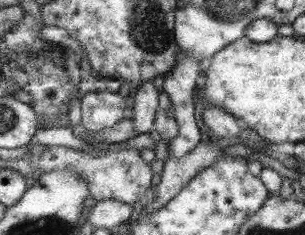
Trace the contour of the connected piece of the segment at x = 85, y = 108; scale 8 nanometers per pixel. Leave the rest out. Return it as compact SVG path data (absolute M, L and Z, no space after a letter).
M88 92L81 95L79 103L80 124L87 132L98 132L114 126L123 119L126 108L126 99L118 92Z

